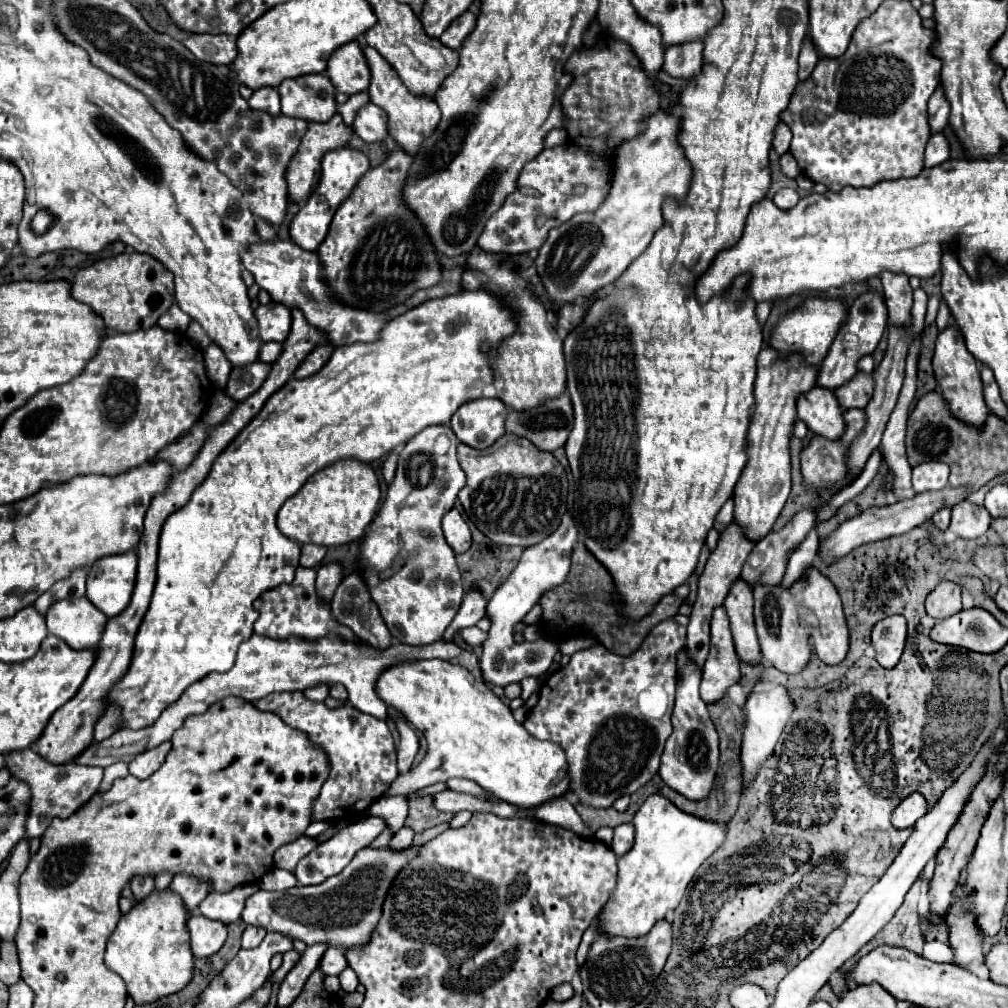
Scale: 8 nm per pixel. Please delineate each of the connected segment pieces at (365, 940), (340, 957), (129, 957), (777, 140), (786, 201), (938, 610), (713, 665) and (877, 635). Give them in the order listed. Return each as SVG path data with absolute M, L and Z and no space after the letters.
M422 845L408 849L360 849L354 859L334 877L328 877L320 885L290 887L286 891L256 891L248 897L242 911L244 923L264 927L266 931L282 933L292 941L304 941L308 947L322 943L326 947L338 947L340 951L362 949L370 943L370 937L382 917L382 905L386 893L396 875L408 865Z
M326 949L324 957L320 959L320 965L318 965L318 969L324 975L340 975L346 967L348 967L348 961L346 961L344 953L338 953L338 949Z
M152 891L146 901L136 903L130 913L122 915L106 947L106 965L118 973L136 1003L150 1003L164 995L180 991L192 979L194 955L186 941L188 911L176 893Z
M778 121L776 129L774 129L774 141L772 141L772 145L774 145L774 149L776 149L778 155L784 155L788 151L790 139L792 139L790 129L784 125L784 121Z
M780 189L776 195L774 195L774 203L780 207L780 209L792 209L796 203L798 203L800 195L794 191L794 189Z
M942 581L928 597L926 597L926 611L934 619L946 619L950 613L962 611L962 589L958 583Z
M720 605L710 621L710 653L702 667L700 695L706 703L718 701L726 689L740 681L740 661L734 651L726 609Z
M890 615L878 621L872 629L872 645L876 649L876 661L892 669L904 649L906 641L906 619L902 615Z

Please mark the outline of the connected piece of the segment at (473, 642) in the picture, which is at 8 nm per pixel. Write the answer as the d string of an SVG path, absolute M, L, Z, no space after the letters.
M468 627L468 629L462 629L462 639L466 645L476 647L476 645L484 645L484 641L488 639L488 633L480 631L478 627Z

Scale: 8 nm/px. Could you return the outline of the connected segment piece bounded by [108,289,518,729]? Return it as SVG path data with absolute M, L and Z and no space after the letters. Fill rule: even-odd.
M476 289L476 291L460 291L456 295L446 295L440 299L430 299L410 311L406 311L404 315L394 317L392 321L388 321L384 325L384 329L380 331L378 339L372 343L352 343L352 345L344 345L334 349L330 361L312 377L306 379L292 379L286 385L282 385L272 397L268 397L268 401L264 403L264 407L260 409L260 413L254 417L254 421L250 421L232 441L230 445L218 455L218 459L212 465L212 471L208 473L208 477L204 479L204 483L192 493L190 501L178 509L176 513L172 513L166 521L164 521L164 529L160 533L160 549L158 549L158 579L156 579L156 587L154 587L154 595L150 601L150 609L144 615L144 621L138 629L136 635L136 645L134 645L134 657L130 663L128 673L122 677L122 681L118 681L118 685L110 691L108 701L118 703L122 707L122 725L130 727L130 729L142 729L152 725L160 713L166 709L166 705L170 705L172 701L176 701L186 687L190 687L192 683L200 681L202 677L206 677L212 671L228 671L234 665L236 659L236 651L240 647L240 643L244 643L250 635L252 635L252 625L258 619L258 613L252 607L252 601L272 589L278 587L282 583L288 583L290 579L294 579L294 571L298 567L298 559L300 559L300 543L284 537L278 527L276 527L276 513L282 507L282 503L292 497L304 483L308 477L312 477L316 471L324 469L326 465L336 463L338 459L358 459L364 463L372 463L384 455L388 455L392 449L396 449L398 445L408 443L418 431L422 431L428 425L446 425L450 423L454 411L474 399L480 399L484 395L484 389L488 385L494 383L494 371L490 365L490 359L498 357L498 349L500 345L510 339L518 329L518 309L502 295L490 293L486 289ZM488 343L490 349L482 351L482 345Z

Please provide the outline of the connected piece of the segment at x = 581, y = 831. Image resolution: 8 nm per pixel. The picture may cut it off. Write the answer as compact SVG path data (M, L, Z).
M554 797L534 809L534 815L544 823L554 823L560 827L568 827L578 835L594 835L580 819L580 815L574 811L572 803L566 797Z

